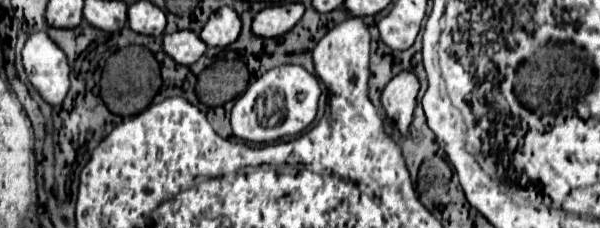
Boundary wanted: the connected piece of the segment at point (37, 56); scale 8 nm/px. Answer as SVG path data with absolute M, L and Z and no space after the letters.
M36 33L28 37L22 59L28 81L40 97L52 107L60 105L70 89L70 67L64 51L46 33Z

